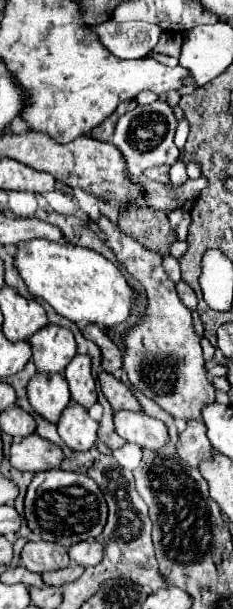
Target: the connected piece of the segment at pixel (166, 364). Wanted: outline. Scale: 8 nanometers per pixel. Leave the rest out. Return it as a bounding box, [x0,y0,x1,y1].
[98,217,216,421]

